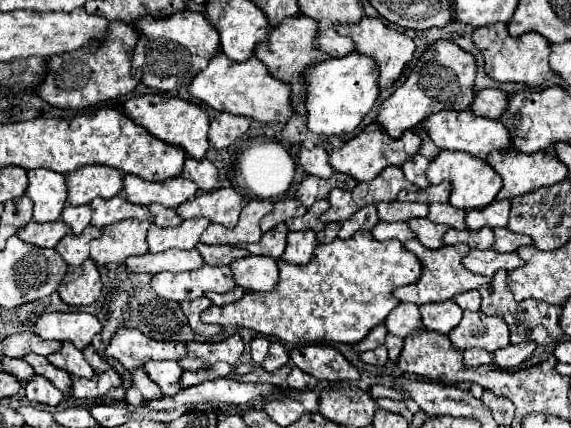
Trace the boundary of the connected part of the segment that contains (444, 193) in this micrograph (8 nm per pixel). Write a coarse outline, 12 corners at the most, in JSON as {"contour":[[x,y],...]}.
{"contour":[[448,181],[422,191],[400,191],[398,201],[448,203],[452,185]]}

